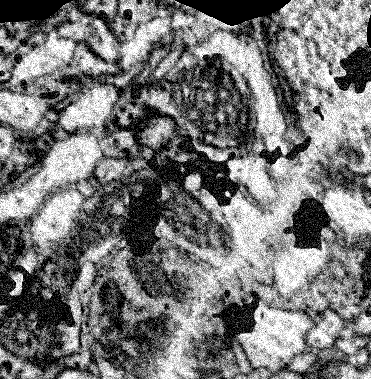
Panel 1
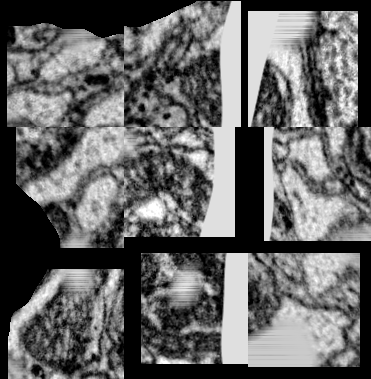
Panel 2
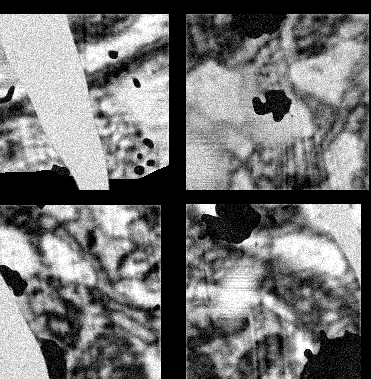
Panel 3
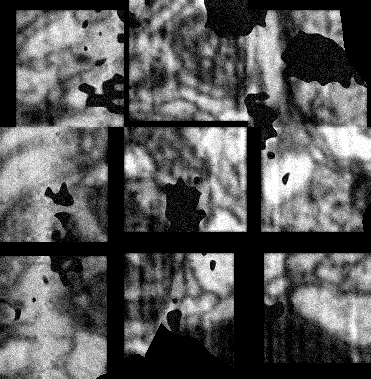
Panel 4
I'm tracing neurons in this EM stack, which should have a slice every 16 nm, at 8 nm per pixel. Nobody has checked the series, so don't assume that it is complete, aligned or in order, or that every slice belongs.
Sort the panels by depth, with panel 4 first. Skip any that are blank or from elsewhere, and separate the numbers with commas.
4, 3, 1, 2

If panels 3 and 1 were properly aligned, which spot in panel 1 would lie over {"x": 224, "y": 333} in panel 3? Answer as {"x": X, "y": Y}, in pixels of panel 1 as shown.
{"x": 118, "y": 303}

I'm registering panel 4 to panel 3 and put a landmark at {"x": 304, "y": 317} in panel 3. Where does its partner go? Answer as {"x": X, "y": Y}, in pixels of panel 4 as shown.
{"x": 80, "y": 166}

